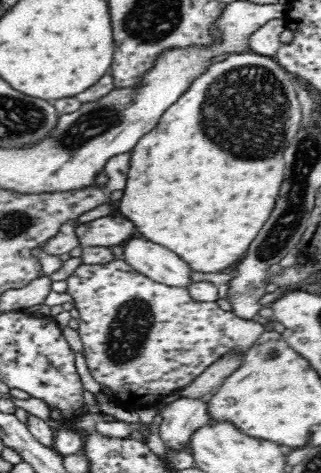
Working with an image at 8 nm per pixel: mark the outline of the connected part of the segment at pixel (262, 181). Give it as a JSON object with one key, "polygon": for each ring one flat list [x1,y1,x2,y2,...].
{"polygon":[[252,51,232,54,223,61,210,64,204,73,192,79,183,94,164,111,154,130,141,137,139,143,132,149,131,169,124,189,125,195,117,202,117,212,136,224,137,233,141,237,178,254,193,271,220,272,223,269,228,270,233,263,237,264,250,242,265,224,264,221,268,221,270,211,274,209,274,199,278,195,285,173,282,155,288,141,296,135,302,124,302,105,298,100,296,81,298,81,296,74,288,73,274,57]]}

